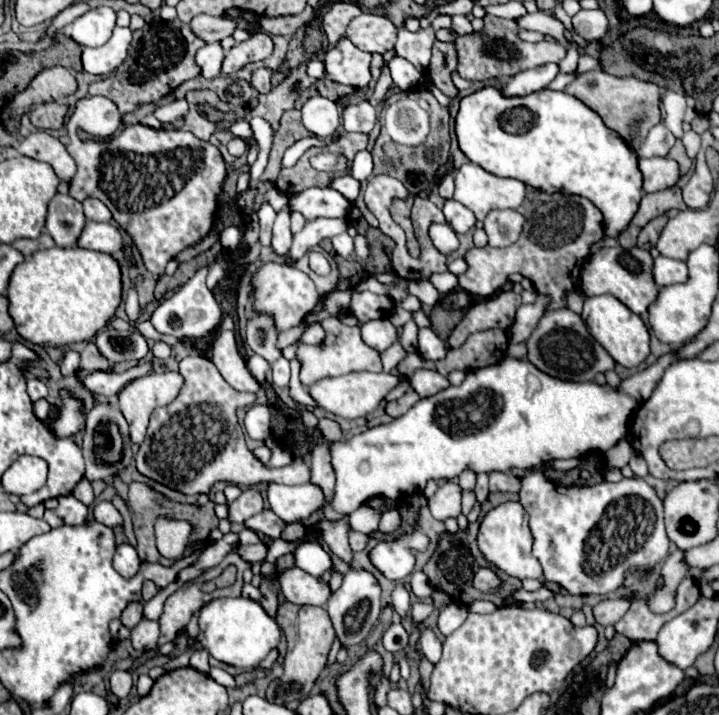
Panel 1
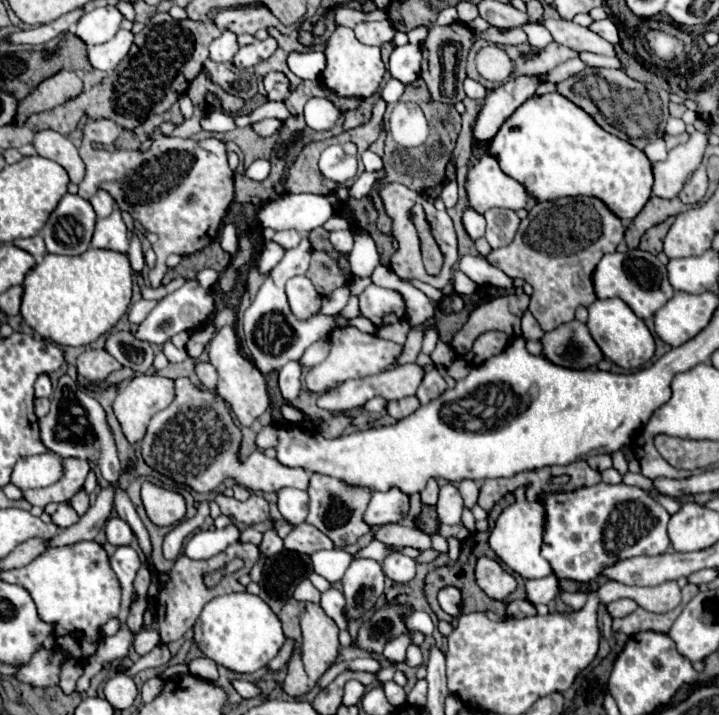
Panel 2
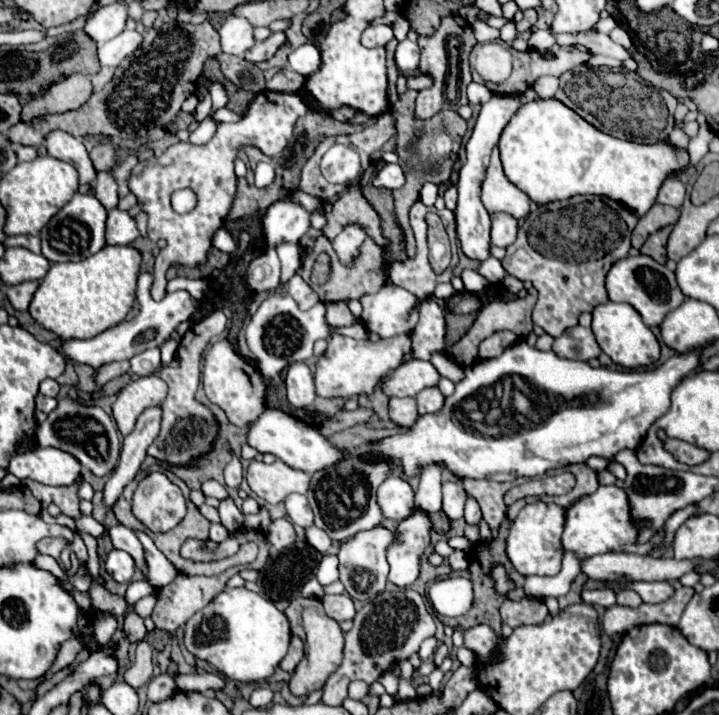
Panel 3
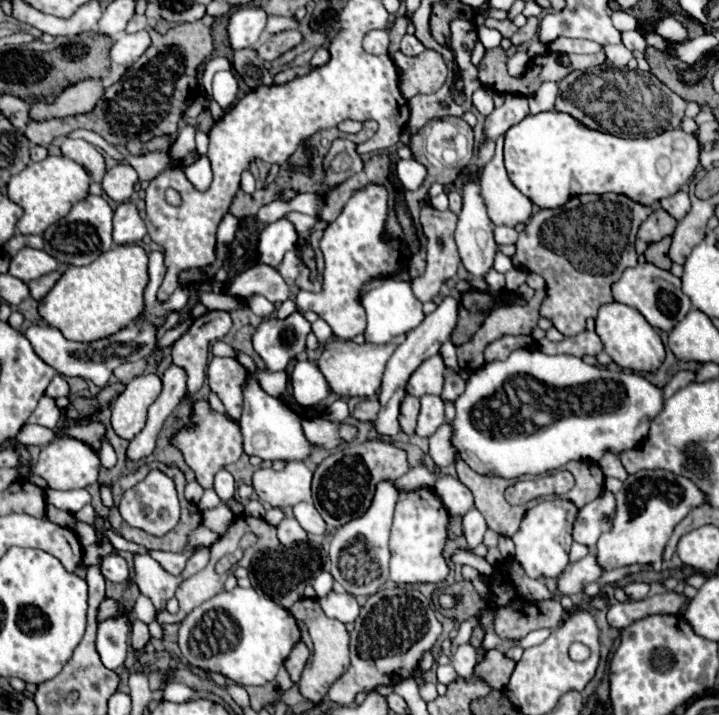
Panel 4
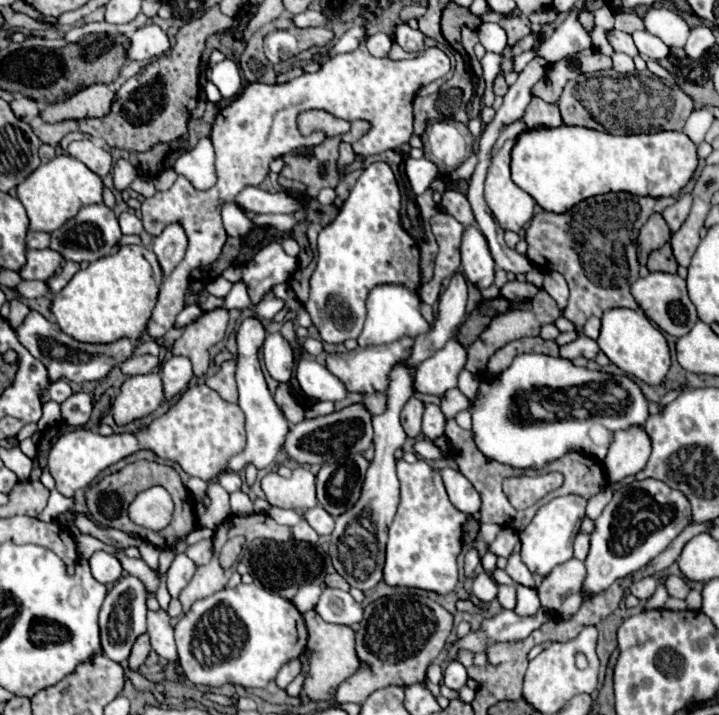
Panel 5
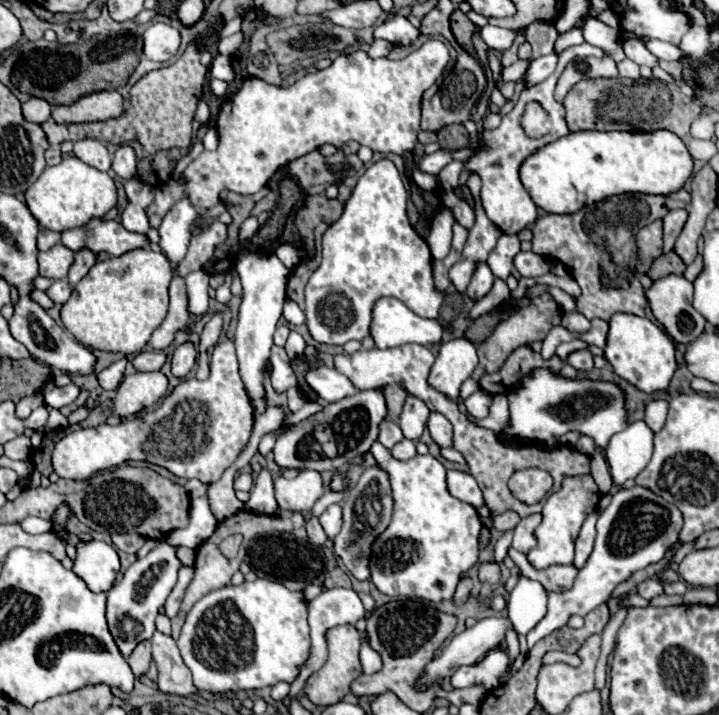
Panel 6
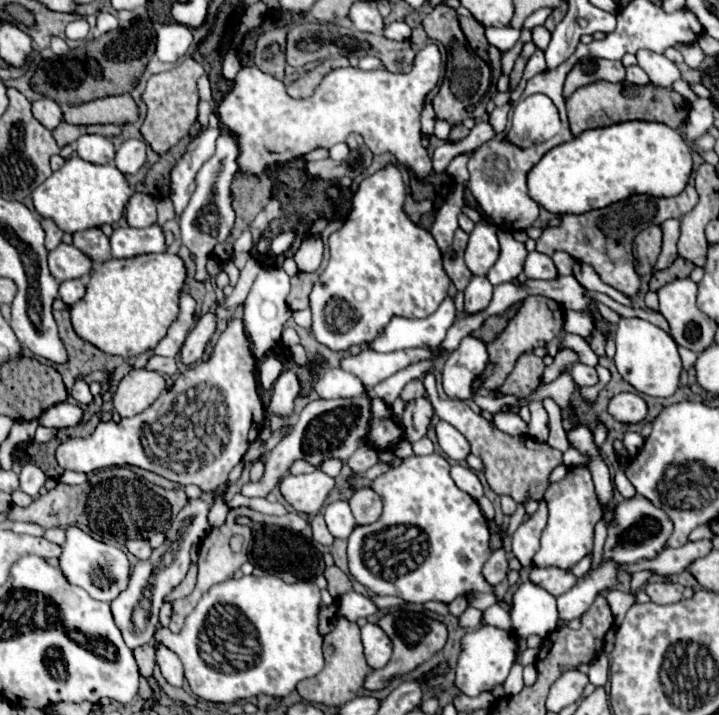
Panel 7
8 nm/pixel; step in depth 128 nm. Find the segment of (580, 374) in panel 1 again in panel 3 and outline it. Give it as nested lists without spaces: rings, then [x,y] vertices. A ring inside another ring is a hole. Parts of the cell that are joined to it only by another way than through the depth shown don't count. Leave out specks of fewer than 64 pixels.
[[[574,326],[574,328],[566,330],[562,336],[554,338],[552,350],[558,356],[572,358],[572,360],[598,358],[600,352],[602,352],[594,334],[592,334],[592,330],[584,328],[584,326]]]

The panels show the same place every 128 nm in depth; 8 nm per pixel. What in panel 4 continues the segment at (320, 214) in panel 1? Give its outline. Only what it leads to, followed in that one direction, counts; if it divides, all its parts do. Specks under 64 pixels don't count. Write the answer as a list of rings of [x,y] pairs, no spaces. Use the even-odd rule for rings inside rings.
[[[276,220],[268,224],[260,234],[258,244],[258,264],[272,264],[272,268],[278,268],[284,260],[284,254],[296,246],[296,230],[288,220]]]

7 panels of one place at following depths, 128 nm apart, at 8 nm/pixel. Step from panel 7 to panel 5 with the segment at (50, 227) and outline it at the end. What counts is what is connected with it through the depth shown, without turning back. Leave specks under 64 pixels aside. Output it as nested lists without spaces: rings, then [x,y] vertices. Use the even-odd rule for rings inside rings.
[[[28,232],[28,248],[36,248],[36,250],[44,250],[48,248],[48,240],[50,240],[50,234],[46,232]]]

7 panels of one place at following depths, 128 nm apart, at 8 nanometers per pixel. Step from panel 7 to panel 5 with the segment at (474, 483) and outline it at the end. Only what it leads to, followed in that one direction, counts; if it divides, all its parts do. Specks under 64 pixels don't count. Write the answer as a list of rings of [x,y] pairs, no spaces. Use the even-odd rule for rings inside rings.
[[[444,468],[440,474],[444,480],[446,492],[450,496],[450,502],[466,514],[476,514],[480,510],[480,494],[470,484],[470,480],[452,468]]]

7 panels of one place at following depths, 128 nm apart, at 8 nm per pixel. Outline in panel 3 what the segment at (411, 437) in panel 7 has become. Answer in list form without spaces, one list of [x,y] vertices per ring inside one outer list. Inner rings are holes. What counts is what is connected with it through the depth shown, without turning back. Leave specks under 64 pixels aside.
[[[390,398],[390,418],[402,428],[412,428],[418,420],[414,398]]]

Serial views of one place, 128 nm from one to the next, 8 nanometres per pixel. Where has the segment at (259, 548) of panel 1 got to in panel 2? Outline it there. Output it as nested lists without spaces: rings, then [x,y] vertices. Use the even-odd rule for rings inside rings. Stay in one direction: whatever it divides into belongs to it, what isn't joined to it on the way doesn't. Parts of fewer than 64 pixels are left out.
[[[274,528],[264,530],[264,540],[260,544],[260,550],[266,556],[274,556],[274,554],[280,554],[284,550],[284,540],[278,536],[278,532]]]

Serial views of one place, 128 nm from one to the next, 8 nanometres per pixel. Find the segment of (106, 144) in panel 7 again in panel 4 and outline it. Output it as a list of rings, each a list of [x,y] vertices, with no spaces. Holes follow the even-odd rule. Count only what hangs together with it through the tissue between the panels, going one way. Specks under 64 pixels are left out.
[[[64,138],[60,144],[60,150],[66,158],[84,166],[94,182],[102,182],[106,172],[106,162],[104,162],[104,156],[92,144],[88,144],[86,140]]]

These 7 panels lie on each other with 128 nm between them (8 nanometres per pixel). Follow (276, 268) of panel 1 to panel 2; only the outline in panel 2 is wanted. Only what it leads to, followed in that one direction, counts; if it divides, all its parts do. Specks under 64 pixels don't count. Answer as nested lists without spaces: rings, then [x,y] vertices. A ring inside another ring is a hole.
[[[294,276],[286,282],[286,294],[292,312],[296,318],[306,318],[320,308],[320,296],[316,288],[312,288],[312,282],[305,276]]]

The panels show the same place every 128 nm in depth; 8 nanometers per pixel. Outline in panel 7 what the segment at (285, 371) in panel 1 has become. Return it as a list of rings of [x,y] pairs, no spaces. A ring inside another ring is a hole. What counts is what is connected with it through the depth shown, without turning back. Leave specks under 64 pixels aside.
[[[330,368],[324,372],[324,376],[314,382],[314,390],[320,398],[354,398],[368,392],[358,376],[352,376],[342,368]]]

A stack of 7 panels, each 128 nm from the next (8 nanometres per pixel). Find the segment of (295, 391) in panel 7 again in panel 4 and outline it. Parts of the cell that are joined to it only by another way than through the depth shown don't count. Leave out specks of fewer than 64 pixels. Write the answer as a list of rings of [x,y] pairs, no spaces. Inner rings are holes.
[[[294,312],[286,320],[270,318],[256,328],[252,338],[254,350],[266,362],[270,372],[286,370],[288,362],[306,348],[306,334],[310,332],[310,322]]]

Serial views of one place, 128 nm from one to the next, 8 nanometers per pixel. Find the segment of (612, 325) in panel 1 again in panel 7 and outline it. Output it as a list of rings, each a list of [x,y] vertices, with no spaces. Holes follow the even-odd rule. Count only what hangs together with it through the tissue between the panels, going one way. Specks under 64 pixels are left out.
[[[620,318],[620,322],[614,328],[614,340],[616,340],[614,364],[620,376],[638,392],[646,396],[668,398],[678,390],[682,360],[678,354],[678,346],[670,334],[642,318]]]

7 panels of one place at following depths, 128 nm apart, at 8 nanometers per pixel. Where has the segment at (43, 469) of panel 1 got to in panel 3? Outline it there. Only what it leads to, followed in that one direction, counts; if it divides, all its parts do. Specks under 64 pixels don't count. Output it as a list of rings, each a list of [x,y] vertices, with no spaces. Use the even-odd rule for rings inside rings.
[[[36,448],[26,454],[14,454],[8,462],[8,472],[20,482],[32,478],[48,486],[68,486],[82,478],[82,464],[60,448]]]

